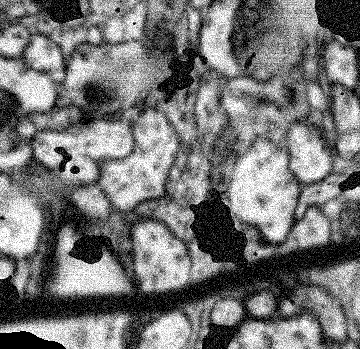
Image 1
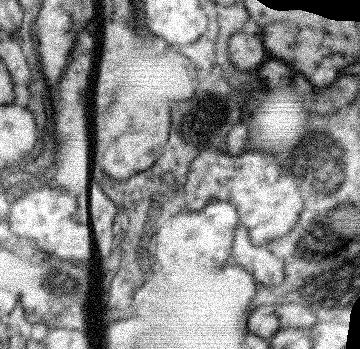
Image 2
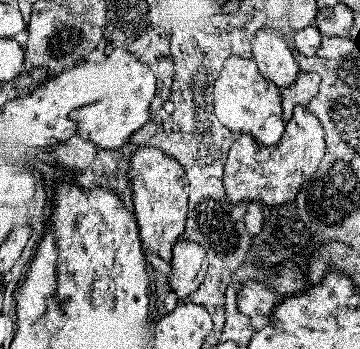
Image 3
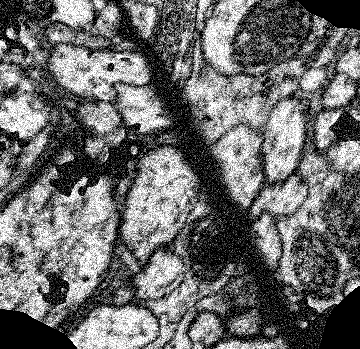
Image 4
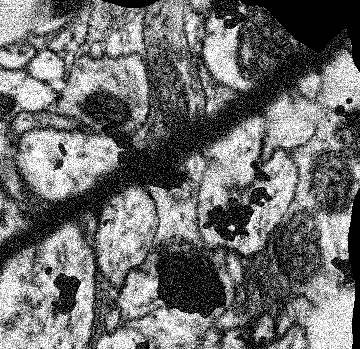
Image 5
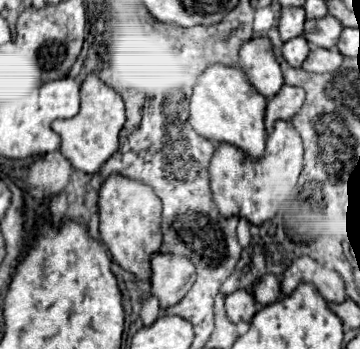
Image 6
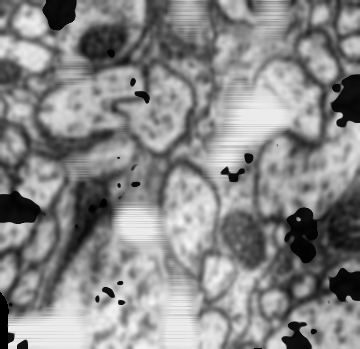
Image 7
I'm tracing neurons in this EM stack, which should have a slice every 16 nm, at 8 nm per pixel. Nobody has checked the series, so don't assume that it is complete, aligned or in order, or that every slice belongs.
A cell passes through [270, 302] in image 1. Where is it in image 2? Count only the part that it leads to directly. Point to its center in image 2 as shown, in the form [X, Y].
[275, 74]

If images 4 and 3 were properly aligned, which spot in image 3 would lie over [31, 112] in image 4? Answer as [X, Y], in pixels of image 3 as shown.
[16, 180]

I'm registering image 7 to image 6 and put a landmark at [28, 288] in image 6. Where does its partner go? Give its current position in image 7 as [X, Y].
[79, 280]

